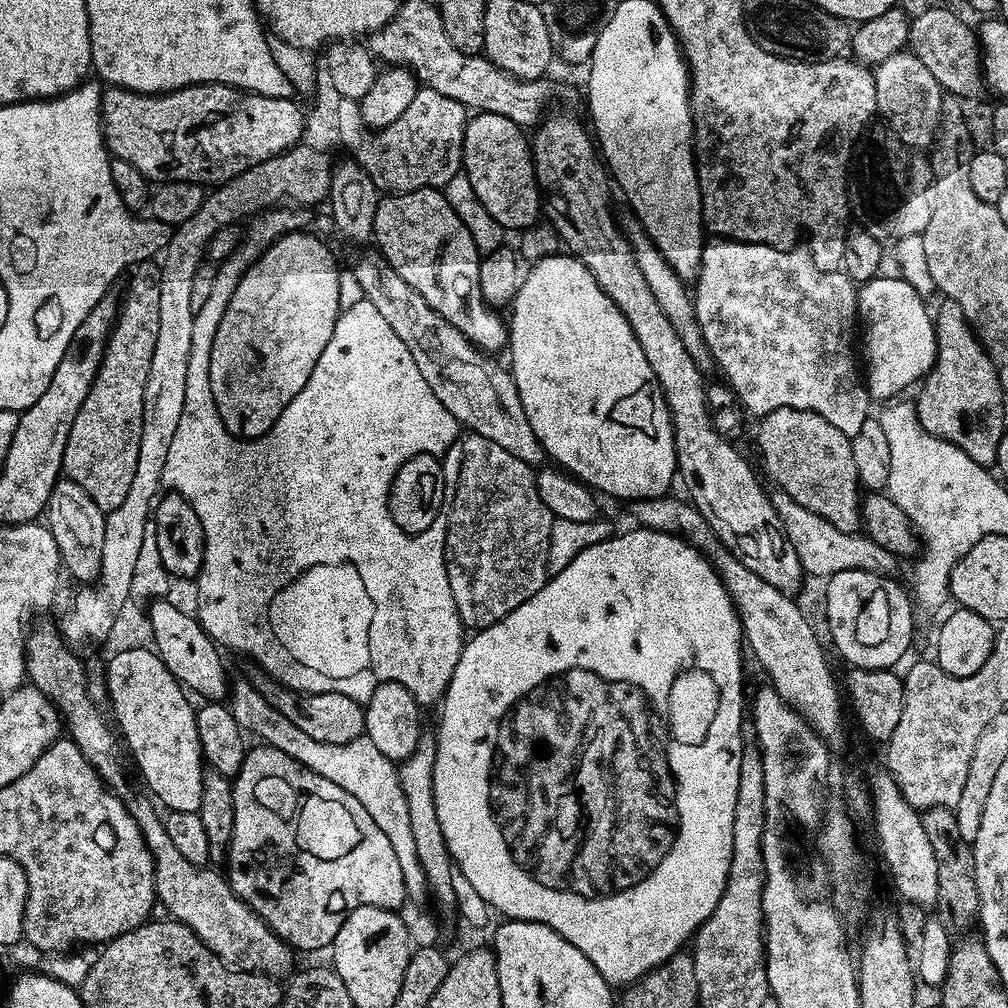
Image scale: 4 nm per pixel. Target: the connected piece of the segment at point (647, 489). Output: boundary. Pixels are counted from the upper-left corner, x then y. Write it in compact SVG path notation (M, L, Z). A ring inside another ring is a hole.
M557 254L547 256L535 261L532 268L523 273L520 289L510 305L510 313L506 323L508 325L508 343L506 352L512 355L510 371L514 382L518 386L518 398L522 398L522 410L526 410L526 422L530 422L530 430L538 438L538 442L549 457L552 456L557 465L564 472L571 474L581 484L588 485L597 493L605 492L608 496L617 496L620 500L635 502L637 500L649 500L655 496L667 496L672 484L672 479L677 479L676 471L676 439L672 433L672 416L668 412L668 403L664 400L664 394L660 391L660 384L656 381L654 370L650 370L650 362L646 362L646 354L642 354L642 346L638 346L638 338L634 338L634 330L630 330L628 320L621 320L624 315L618 306L594 282L594 274L586 270L586 266L578 257L571 254Z

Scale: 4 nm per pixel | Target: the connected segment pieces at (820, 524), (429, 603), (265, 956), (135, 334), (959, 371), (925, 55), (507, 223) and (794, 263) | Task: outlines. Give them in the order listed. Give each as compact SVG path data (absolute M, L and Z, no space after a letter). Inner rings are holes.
M779 490L773 491L771 498L776 513L784 523L784 532L788 536L790 546L794 546L794 554L798 554L798 562L809 577L827 578L842 570L870 570L874 574L893 578L901 575L899 573L901 561L898 557L890 554L890 550L882 550L882 546L878 546L878 542L874 542L869 536L838 530L837 526L806 510Z
M366 299L358 302L358 306L341 311L340 317L336 319L334 334L330 334L330 342L326 342L326 350L322 350L322 358L318 358L318 366L314 366L314 374L310 374L306 386L294 394L290 406L282 410L270 431L257 440L242 440L239 436L231 436L226 430L218 414L210 382L204 381L204 356L198 354L198 362L186 362L186 400L182 402L178 430L174 430L174 438L170 441L170 454L166 454L166 466L162 466L162 484L165 489L186 498L186 502L194 506L198 522L202 522L204 561L200 575L194 580L194 612L201 626L208 631L208 637L225 649L233 648L236 652L253 656L260 663L257 665L285 688L297 688L300 692L346 694L355 700L367 702L370 694L374 694L382 682L393 680L406 686L406 690L414 694L421 706L439 705L466 643L466 629L460 620L458 606L454 606L454 594L450 594L450 578L446 574L444 561L448 522L444 518L438 519L434 526L430 526L430 530L411 536L402 530L402 526L398 526L398 522L394 522L388 509L388 491L394 474L398 474L407 460L423 452L437 458L443 457L443 452L452 443L452 447L457 443L461 432L462 425L454 418L454 414L450 414L446 406L434 398L434 390L430 390L430 382L422 378L406 342L394 334L390 322L386 322L377 307Z
M146 798L129 799L128 805L155 862L157 901L168 908L173 919L194 930L198 939L225 964L241 972L262 972L273 978L287 977L293 971L293 949L232 891L231 884L221 873L219 876L211 872L211 867L191 864L179 853L166 831L163 817L156 814L153 801Z
M144 262L131 272L128 289L119 301L115 327L105 346L103 364L66 438L62 471L67 479L78 482L106 514L122 506L130 482L134 482L138 446L142 442L144 383L150 374L150 358L154 358L154 342L158 342L160 269L155 263Z
M941 299L939 303L934 308L936 360L919 385L920 393L914 396L916 413L930 434L958 446L974 462L995 465L995 450L1006 431L1006 393L998 382L994 362L990 362L980 339L968 325L966 314L962 314L962 306L953 300Z
M936 6L934 8L928 8L924 11L922 11L917 17L914 16L911 19L911 28L910 28L910 34L908 35L908 45L909 45L909 51L911 51L917 58L920 60L920 62L925 65L926 69L932 73L932 76L934 76L934 79L936 80L937 84L940 86L941 90L943 90L947 95L954 95L954 98L961 99L961 98L973 98L976 95L979 95L981 93L980 88L983 89L984 83L983 83L983 73L981 70L982 66L982 50L979 46L979 37L977 36L977 33L972 29L972 31L968 28L967 24L956 14L954 14L950 9L948 8L942 8L940 6Z
M475 113L463 136L462 171L470 178L478 202L490 210L490 218L506 230L523 230L537 223L542 212L542 193L536 183L532 149L523 129L505 115Z
M712 238L705 243L700 266L696 270L694 303L696 310L702 310L702 312L724 312L724 336L720 336L720 332L714 330L714 324L710 324L710 326L706 324L706 332L702 332L702 334L708 334L705 340L712 342L708 348L709 357L714 361L714 364L720 367L721 374L728 379L729 386L736 391L736 396L741 402L739 405L748 416L750 414L754 418L761 418L770 414L772 410L793 407L794 410L813 411L814 414L820 414L822 418L826 418L831 425L842 430L843 434L848 437L858 434L862 422L866 422L870 417L870 410L868 410L870 397L868 389L865 387L865 381L862 379L861 369L858 367L857 353L855 351L852 353L852 331L855 333L858 328L857 291L857 285L843 271L827 272L819 268L814 262L811 252L804 246L772 248L768 244L743 244L741 240L725 240L723 238Z

